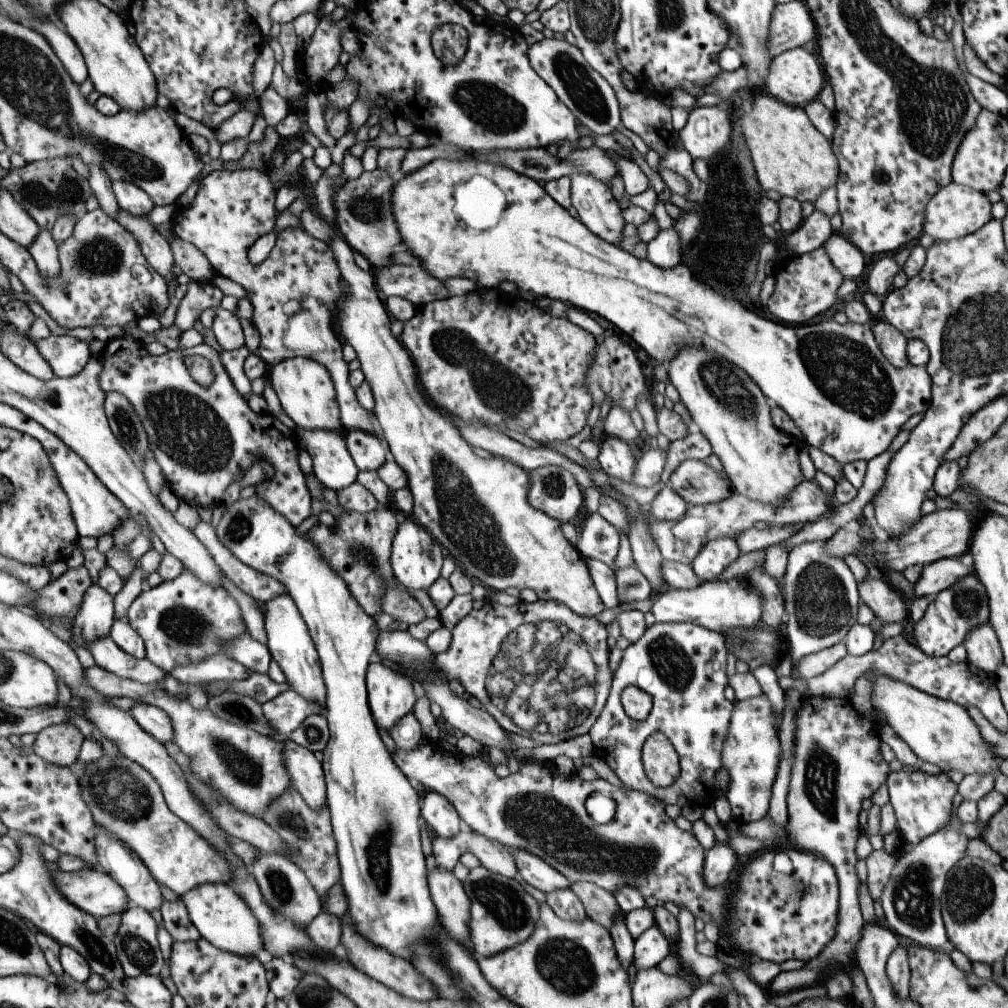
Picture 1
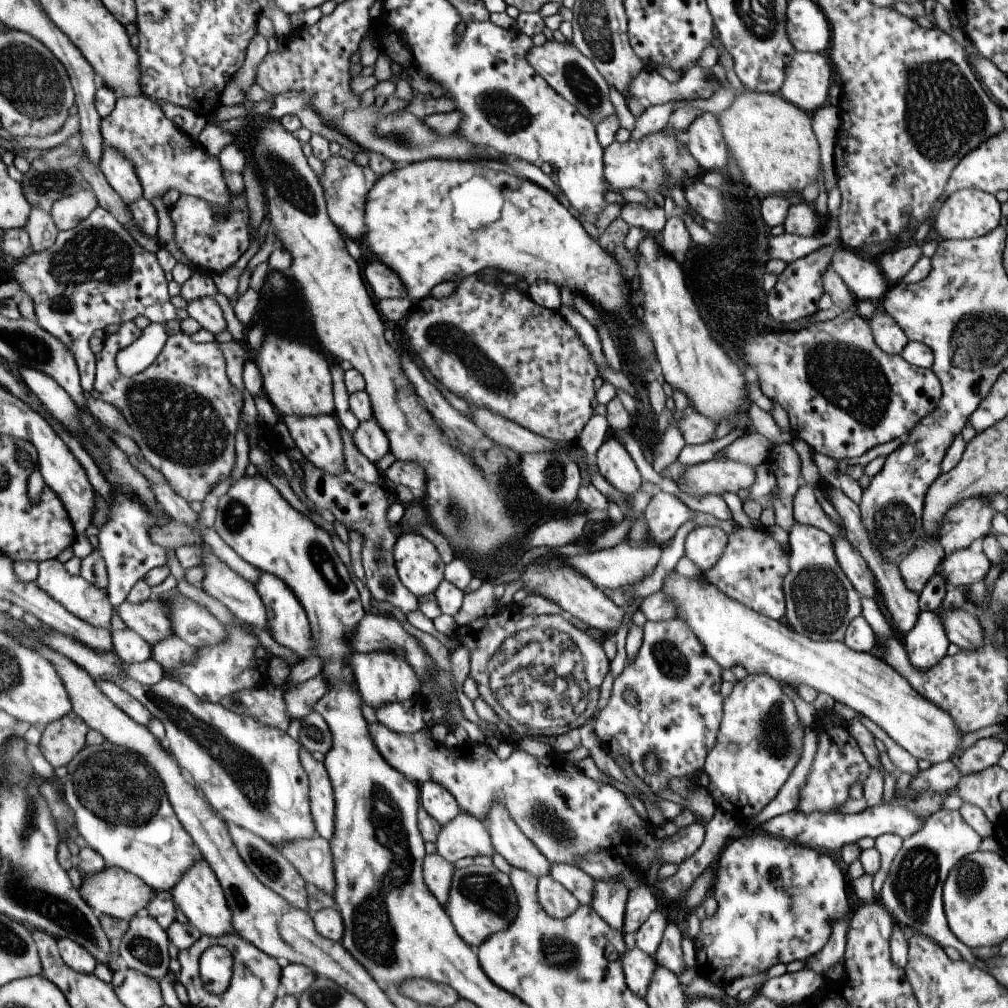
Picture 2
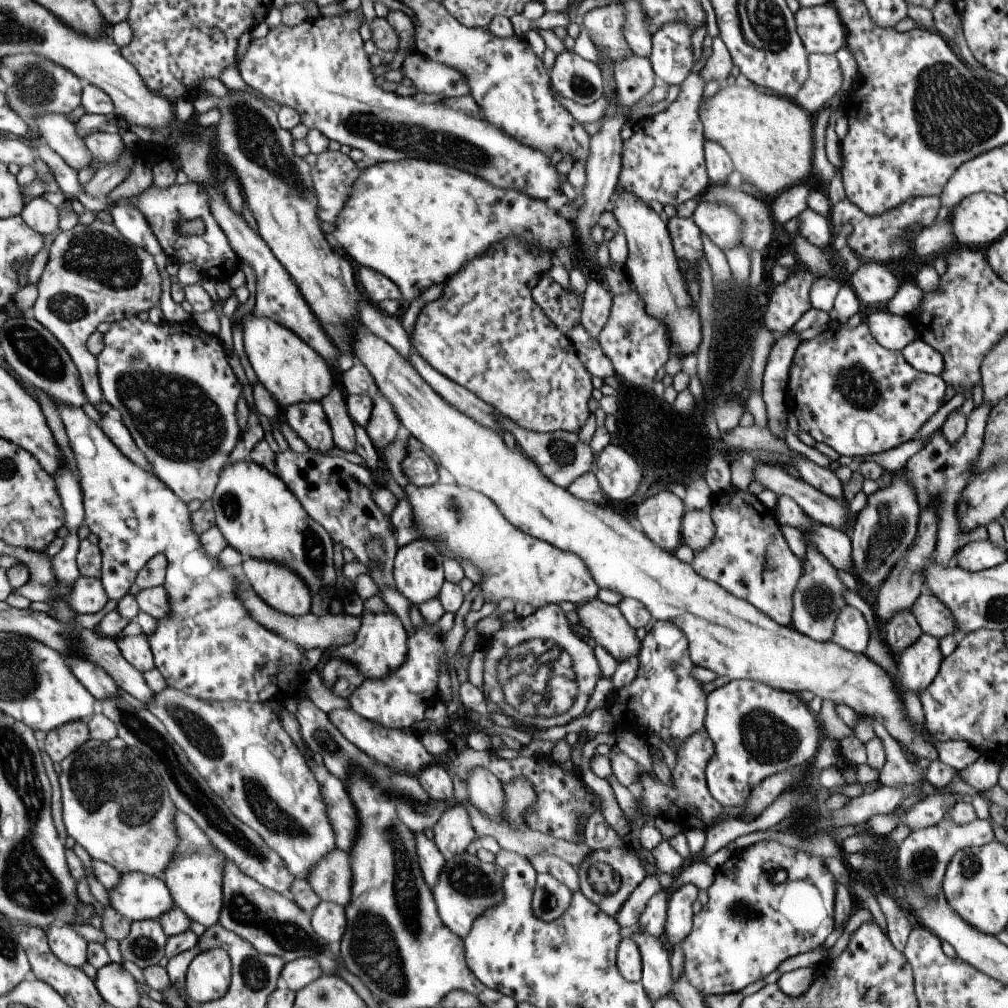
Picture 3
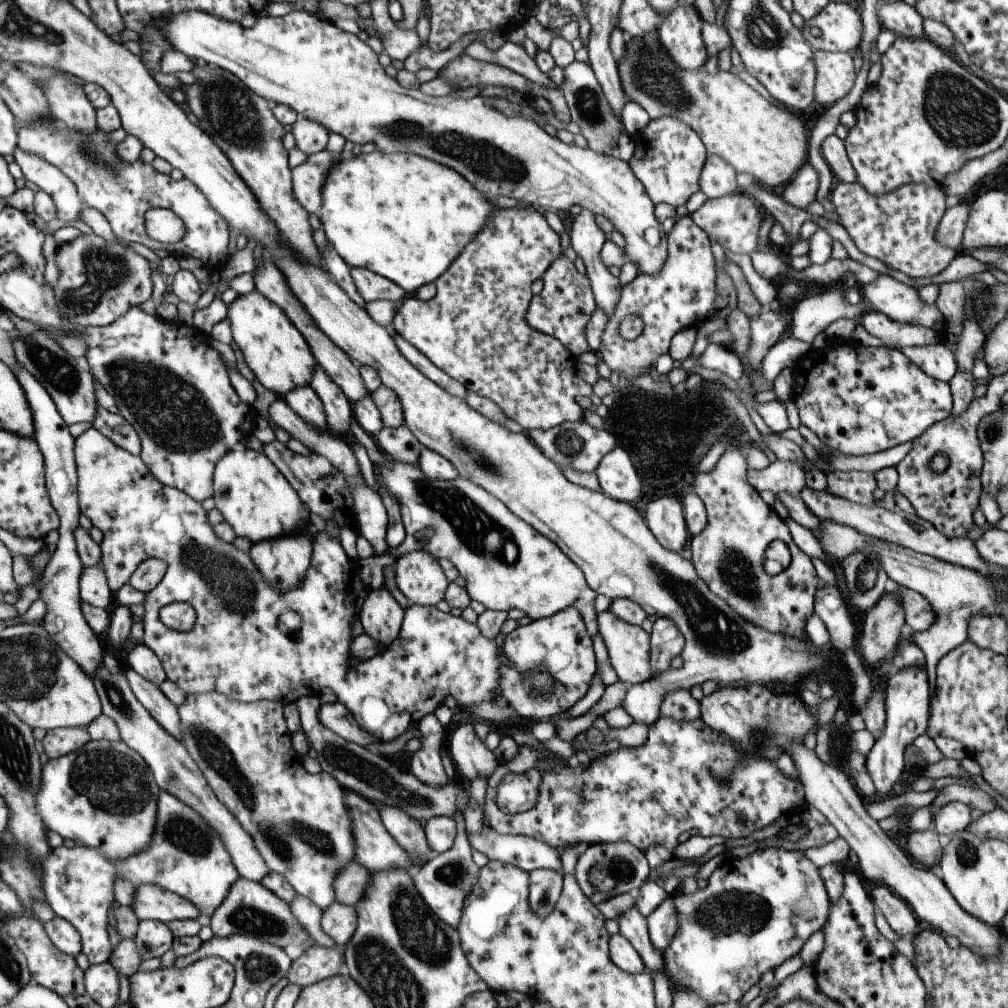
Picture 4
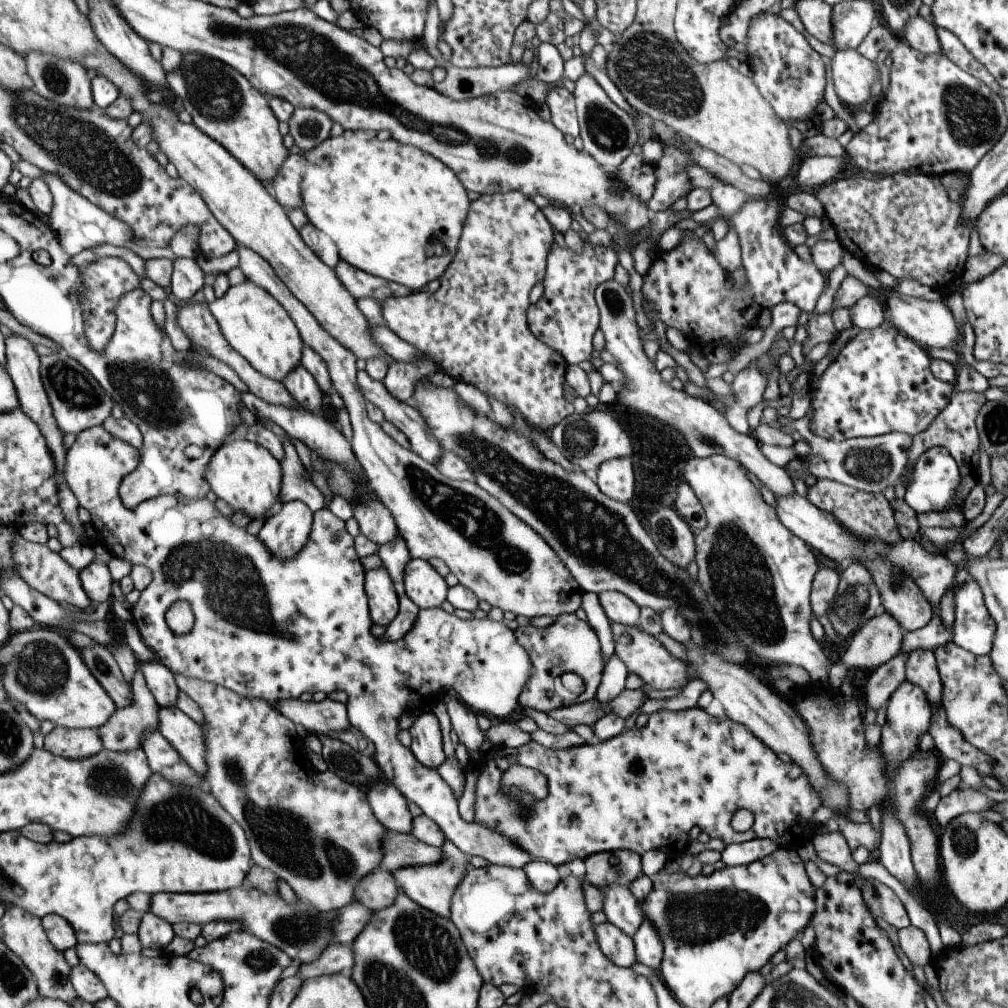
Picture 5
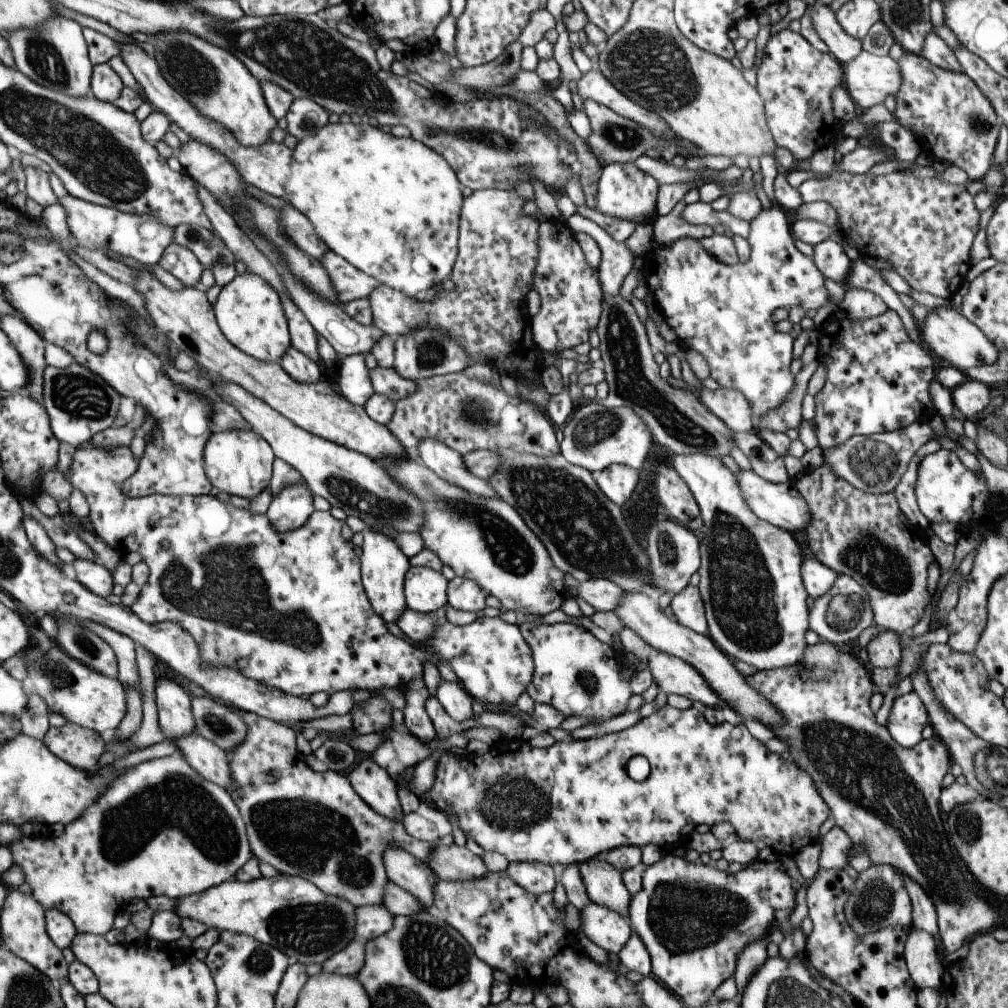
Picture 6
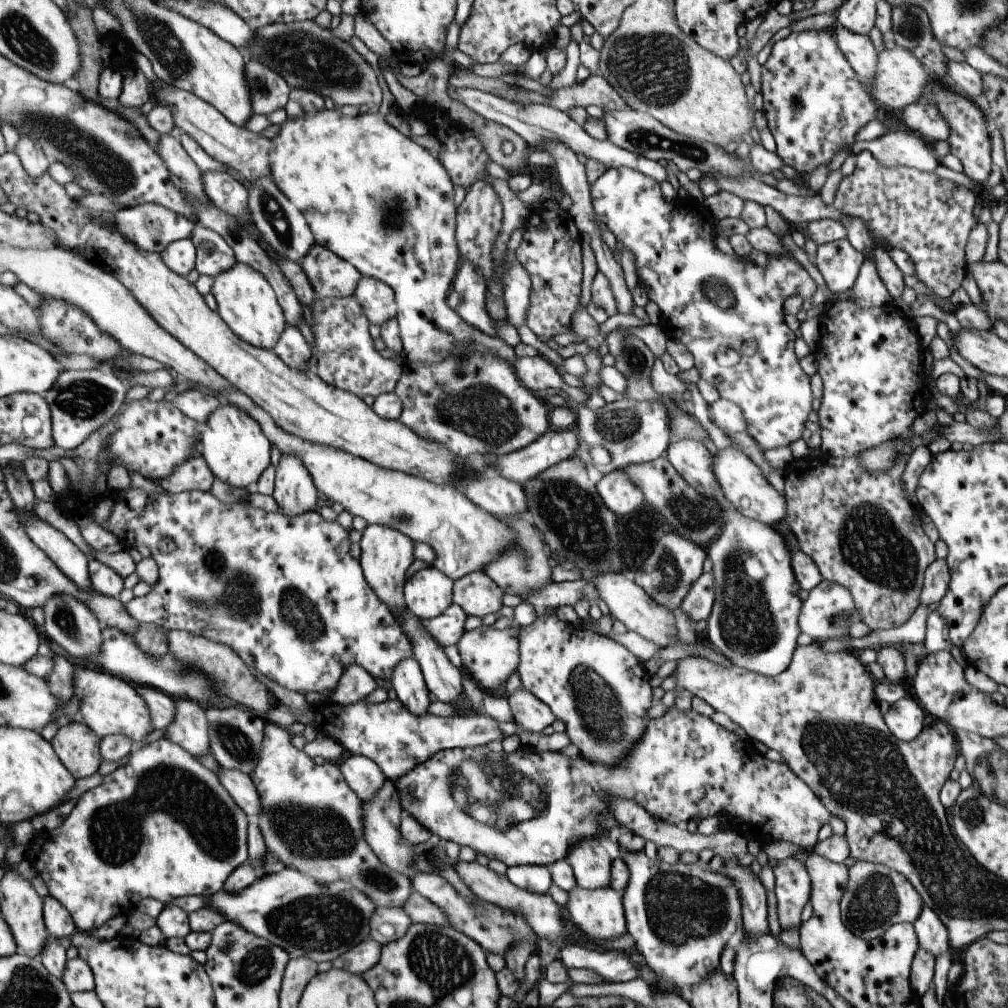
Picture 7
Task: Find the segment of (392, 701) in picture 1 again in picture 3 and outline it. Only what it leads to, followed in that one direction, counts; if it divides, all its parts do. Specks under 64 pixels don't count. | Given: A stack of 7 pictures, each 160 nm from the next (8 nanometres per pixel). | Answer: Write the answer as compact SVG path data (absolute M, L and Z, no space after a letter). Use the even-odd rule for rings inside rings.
M393 612L361 614L360 628L356 638L350 644L344 645L335 651L322 654L322 660L340 659L352 665L364 680L379 681L390 673L398 670L406 660L406 641L408 636L404 632L400 621Z

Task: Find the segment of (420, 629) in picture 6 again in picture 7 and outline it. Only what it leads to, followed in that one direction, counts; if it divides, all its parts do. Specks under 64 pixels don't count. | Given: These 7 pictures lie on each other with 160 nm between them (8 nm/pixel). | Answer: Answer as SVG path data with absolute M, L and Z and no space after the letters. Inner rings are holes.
M451 603L447 606L439 616L429 620L419 619L419 624L425 632L429 632L429 636L439 644L439 646L456 645L457 640L463 636L464 621L467 614L457 606Z

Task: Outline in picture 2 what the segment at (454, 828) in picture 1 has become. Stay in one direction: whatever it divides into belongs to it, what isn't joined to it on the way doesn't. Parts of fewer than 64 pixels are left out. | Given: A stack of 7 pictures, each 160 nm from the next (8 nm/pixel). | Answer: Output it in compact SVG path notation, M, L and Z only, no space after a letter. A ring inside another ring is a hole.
M423 782L418 786L418 803L431 818L435 818L439 827L445 826L445 822L460 812L455 798L437 782Z

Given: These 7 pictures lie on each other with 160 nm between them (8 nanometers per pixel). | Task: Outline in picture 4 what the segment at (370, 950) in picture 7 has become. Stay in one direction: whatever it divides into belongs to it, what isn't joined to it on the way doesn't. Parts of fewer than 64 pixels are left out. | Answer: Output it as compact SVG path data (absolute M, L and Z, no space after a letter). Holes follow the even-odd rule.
M317 944L309 947L298 958L291 961L285 976L287 982L303 988L321 979L337 975L337 966L342 956L342 952L337 952L340 949L343 947L338 946L336 950Z

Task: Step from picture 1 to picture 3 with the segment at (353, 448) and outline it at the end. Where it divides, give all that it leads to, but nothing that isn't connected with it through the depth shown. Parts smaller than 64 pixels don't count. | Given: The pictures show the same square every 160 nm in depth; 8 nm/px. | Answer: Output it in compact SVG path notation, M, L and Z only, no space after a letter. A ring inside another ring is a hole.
M378 394L372 402L372 412L364 427L371 445L378 455L395 441L400 426L389 402Z

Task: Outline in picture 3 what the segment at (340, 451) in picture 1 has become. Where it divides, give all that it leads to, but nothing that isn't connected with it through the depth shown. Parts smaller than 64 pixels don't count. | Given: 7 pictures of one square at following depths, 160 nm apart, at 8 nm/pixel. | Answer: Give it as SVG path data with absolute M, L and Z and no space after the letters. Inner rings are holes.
M317 402L296 403L285 408L280 418L314 455L326 455L334 448L331 430Z

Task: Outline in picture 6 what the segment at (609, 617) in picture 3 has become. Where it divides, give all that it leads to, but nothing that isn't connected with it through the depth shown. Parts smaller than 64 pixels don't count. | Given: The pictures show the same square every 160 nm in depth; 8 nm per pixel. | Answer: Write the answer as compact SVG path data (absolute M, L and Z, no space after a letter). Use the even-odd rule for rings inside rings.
M622 628L617 633L617 645L623 647L623 651L631 652L635 658L640 662L645 662L647 664L647 669L649 669L649 674L651 675L651 680L657 684L657 689L663 694L677 694L684 696L691 702L699 701L703 703L706 707L714 707L717 706L719 708L729 708L727 706L727 702L723 702L719 696L717 696L717 692L713 690L713 688L709 688L707 686L707 682L705 682L705 678L694 670L687 662L681 660L681 658L672 656L671 654L666 654L665 652L659 652L659 650L655 650L655 648L651 648L649 644L645 644L635 632L629 630L629 628Z

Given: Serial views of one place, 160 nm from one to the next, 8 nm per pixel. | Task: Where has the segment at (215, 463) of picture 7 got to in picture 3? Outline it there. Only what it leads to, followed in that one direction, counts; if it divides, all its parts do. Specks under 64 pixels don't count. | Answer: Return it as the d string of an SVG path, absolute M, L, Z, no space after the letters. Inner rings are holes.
M226 464L218 474L211 505L214 526L228 546L241 556L274 563L292 571L311 592L328 591L329 600L333 597L336 584L333 564L332 541L329 534L314 522L285 487L285 484L259 464Z

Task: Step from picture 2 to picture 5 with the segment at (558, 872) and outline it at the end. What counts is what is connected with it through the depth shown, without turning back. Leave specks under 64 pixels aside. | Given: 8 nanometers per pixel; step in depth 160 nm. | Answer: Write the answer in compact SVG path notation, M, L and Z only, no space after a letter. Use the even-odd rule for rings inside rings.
M95 426L82 430L76 434L75 441L65 452L65 464L63 464L63 474L61 477L65 480L69 490L73 493L77 500L78 506L83 510L89 512L89 523L94 527L98 539L98 544L103 549L110 552L111 556L119 557L133 565L146 566L152 574L152 581L140 592L140 597L137 602L131 606L131 622L137 627L140 639L145 643L145 646L151 650L152 654L171 672L172 675L181 675L194 681L205 681L211 684L221 685L223 688L229 689L231 692L248 699L261 699L268 703L277 703L285 699L299 699L310 697L313 692L321 691L323 694L341 690L346 694L345 713L352 729L356 728L373 742L374 754L373 760L379 767L383 774L383 779L389 784L393 785L405 798L407 803L413 802L420 809L423 815L427 816L437 824L444 834L444 837L453 842L453 844L461 850L465 857L480 856L489 862L491 865L501 865L504 867L513 867L522 869L529 861L537 861L528 852L519 848L514 842L511 842L506 836L495 832L481 824L466 823L461 820L456 805L456 799L451 793L451 788L439 777L435 769L426 769L422 764L419 764L409 748L401 745L397 738L399 727L397 722L399 716L403 713L413 713L415 711L431 712L433 706L437 703L439 698L446 695L448 690L454 690L455 696L459 702L475 714L489 714L501 721L508 721L513 717L513 710L519 705L517 702L518 692L521 690L522 684L527 680L527 675L530 671L530 662L527 653L519 646L515 635L503 622L495 622L487 618L482 619L461 619L452 614L443 611L441 607L432 609L418 609L416 611L416 619L412 627L400 638L398 641L389 642L382 641L380 638L374 637L369 631L371 622L368 613L368 604L364 591L364 571L361 567L359 558L355 555L353 550L353 539L345 531L344 522L335 517L329 509L319 509L312 513L311 532L309 533L308 541L303 545L297 556L292 559L279 560L269 554L269 551L259 542L256 536L247 534L244 528L235 528L229 523L229 518L225 518L215 508L213 502L209 502L205 497L197 500L178 500L174 496L161 495L156 496L137 504L129 509L121 502L118 493L118 486L122 477L129 474L134 468L137 468L139 460L138 449L129 446L129 444L113 438L109 432L103 430L103 426ZM175 601L185 601L189 603L190 609L194 616L194 623L191 630L182 635L176 635L170 632L168 625L168 613Z

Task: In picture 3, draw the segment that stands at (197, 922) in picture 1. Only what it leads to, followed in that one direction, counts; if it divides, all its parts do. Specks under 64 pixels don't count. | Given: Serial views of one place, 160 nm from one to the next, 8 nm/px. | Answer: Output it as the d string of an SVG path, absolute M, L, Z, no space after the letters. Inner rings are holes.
M175 810L173 826L177 836L177 848L163 870L162 882L167 886L173 904L189 920L198 922L201 926L215 925L222 910L222 878L225 858L219 853L205 832L183 812Z

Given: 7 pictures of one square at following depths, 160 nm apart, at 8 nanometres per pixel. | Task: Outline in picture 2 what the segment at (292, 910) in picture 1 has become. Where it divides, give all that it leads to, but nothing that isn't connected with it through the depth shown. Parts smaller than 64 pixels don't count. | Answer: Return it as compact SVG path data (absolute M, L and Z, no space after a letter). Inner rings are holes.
M227 823L227 832L229 838L231 838L237 854L239 854L241 860L249 871L255 876L256 880L259 880L263 886L269 888L272 892L275 892L278 896L281 896L284 900L287 900L291 906L299 908L299 910L307 909L307 894L305 894L305 882L303 878L298 875L296 869L273 848L272 845L267 844L265 840L258 838L255 834L240 828L232 823Z

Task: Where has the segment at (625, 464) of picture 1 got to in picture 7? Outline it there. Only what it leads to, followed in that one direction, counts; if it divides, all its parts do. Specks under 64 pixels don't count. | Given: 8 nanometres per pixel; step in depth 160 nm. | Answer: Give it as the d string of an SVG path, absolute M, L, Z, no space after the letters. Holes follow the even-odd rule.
M619 469L605 474L594 486L601 502L614 517L637 510L644 500L639 488L635 488Z

